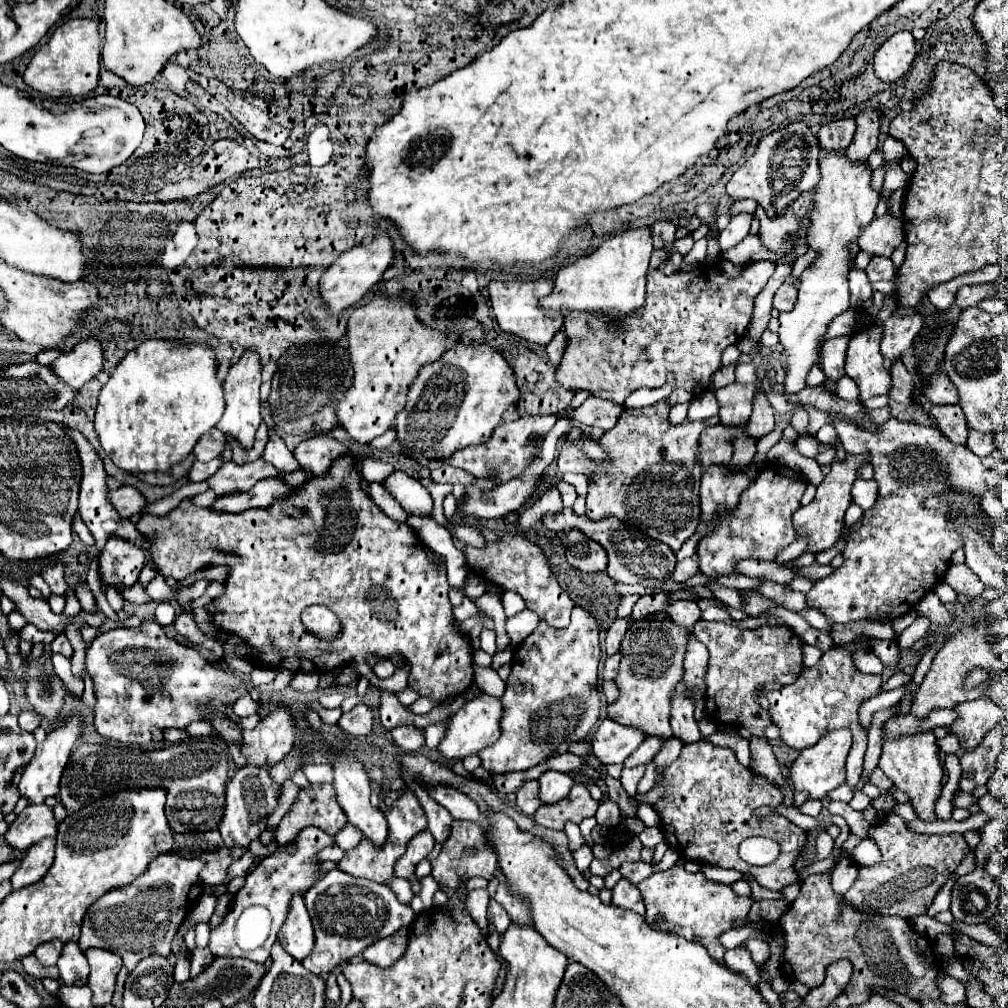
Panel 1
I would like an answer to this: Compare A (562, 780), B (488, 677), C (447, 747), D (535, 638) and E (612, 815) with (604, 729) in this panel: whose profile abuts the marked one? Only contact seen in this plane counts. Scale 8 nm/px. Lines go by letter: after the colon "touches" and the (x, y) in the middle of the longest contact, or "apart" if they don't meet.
A: apart
B: apart
C: apart
D: touches (593, 730)
E: apart

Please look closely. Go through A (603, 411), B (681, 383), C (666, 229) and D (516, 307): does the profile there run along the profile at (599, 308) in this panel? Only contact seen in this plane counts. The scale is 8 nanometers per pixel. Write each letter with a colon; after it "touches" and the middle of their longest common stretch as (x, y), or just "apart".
A: apart
B: touches (623, 318)
C: touches (651, 237)
D: touches (550, 308)

